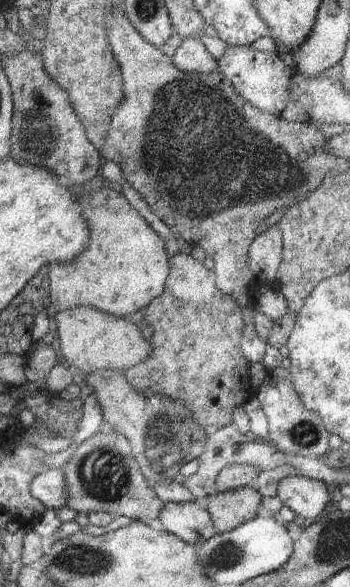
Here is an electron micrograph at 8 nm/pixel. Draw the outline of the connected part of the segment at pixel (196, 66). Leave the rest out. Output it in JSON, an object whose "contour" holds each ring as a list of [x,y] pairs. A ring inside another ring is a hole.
{"contour":[[[197,38],[182,40],[172,58],[174,64],[184,72],[212,74],[220,71],[218,59],[214,59]]]}

